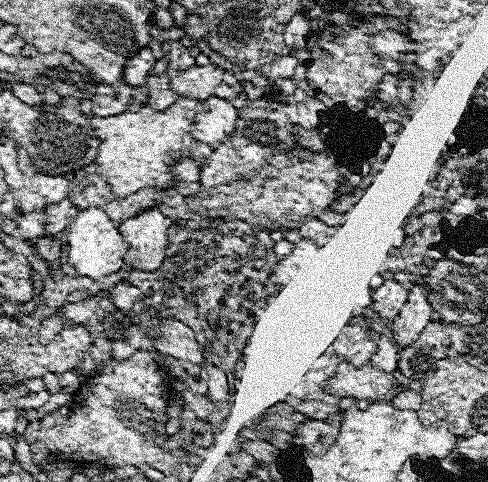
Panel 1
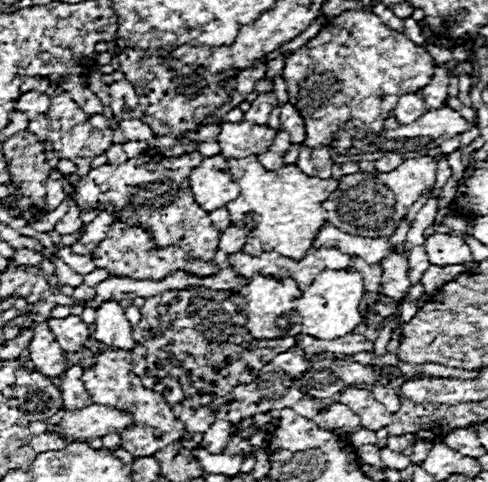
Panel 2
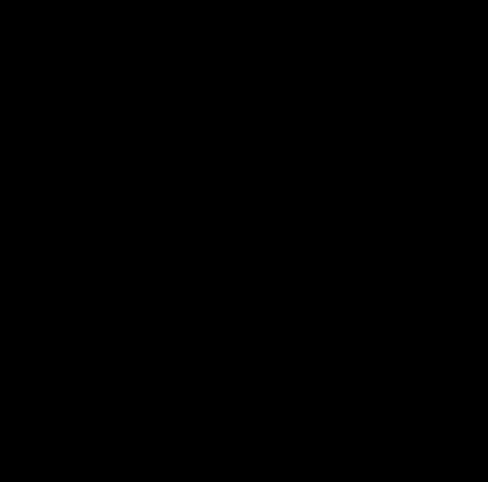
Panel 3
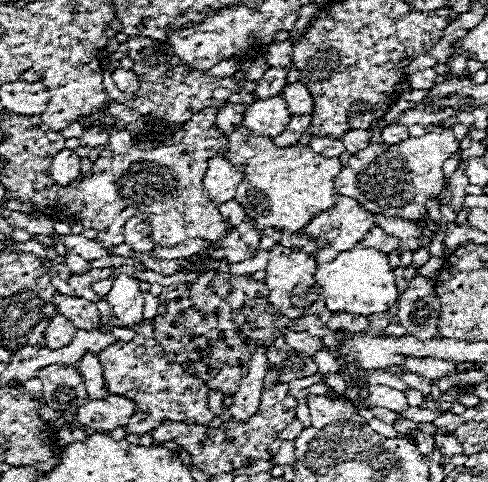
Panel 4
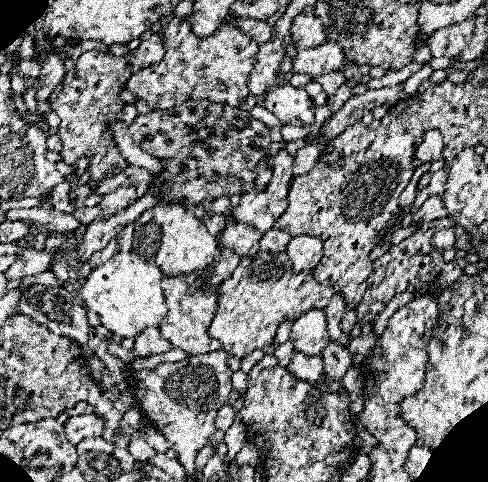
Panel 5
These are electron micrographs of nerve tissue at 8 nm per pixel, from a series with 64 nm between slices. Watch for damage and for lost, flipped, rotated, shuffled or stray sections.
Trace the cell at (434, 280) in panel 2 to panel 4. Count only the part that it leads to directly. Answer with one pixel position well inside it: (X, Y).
(457, 236)

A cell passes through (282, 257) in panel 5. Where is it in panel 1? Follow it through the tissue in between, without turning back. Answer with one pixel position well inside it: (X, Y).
(136, 147)

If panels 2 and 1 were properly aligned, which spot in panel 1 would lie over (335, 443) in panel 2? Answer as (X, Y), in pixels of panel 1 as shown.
(98, 388)

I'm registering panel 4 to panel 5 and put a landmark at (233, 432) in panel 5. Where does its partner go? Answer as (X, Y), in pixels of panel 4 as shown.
(400, 117)

